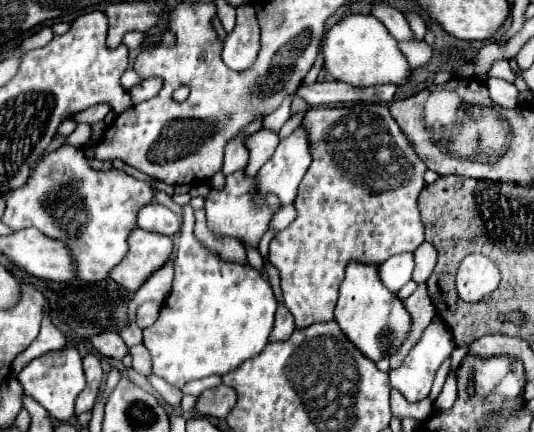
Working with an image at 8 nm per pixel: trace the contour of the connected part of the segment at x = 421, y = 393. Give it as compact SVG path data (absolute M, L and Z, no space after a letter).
M431 322L429 328L427 328L427 332L423 334L421 342L409 352L409 356L405 358L405 362L401 364L401 368L389 370L391 386L397 388L409 402L419 402L419 400L427 398L437 368L441 366L441 362L443 362L447 356L451 356L453 348L455 348L455 342L453 342L451 330L449 330L443 322Z

